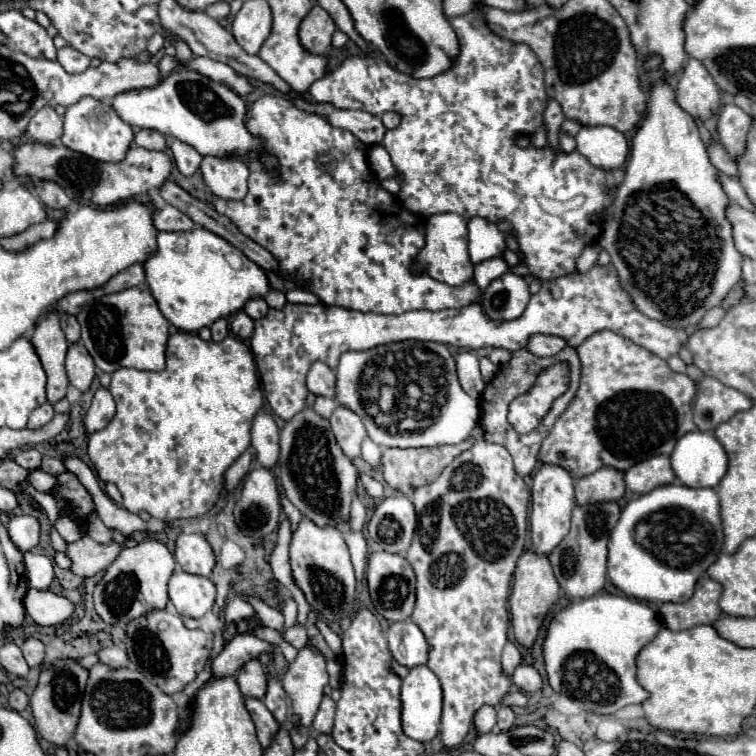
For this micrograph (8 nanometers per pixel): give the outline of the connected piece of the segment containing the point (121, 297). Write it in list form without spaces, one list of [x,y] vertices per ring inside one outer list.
[[[146,286],[126,288],[86,302],[78,312],[82,344],[102,372],[116,372],[122,366],[138,370],[162,370],[168,340],[168,320],[162,316],[152,292]]]

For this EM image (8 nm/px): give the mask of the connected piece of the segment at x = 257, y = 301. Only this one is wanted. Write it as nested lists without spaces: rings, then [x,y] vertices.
[[[254,298],[254,300],[248,300],[248,302],[246,302],[244,312],[246,312],[252,320],[260,320],[262,316],[266,316],[268,304],[266,304],[262,298]]]

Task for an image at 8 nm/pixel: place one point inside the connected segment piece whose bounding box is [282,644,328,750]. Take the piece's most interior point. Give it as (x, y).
(304, 682)

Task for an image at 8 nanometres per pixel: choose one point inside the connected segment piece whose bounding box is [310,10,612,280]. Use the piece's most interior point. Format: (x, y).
(458, 129)

